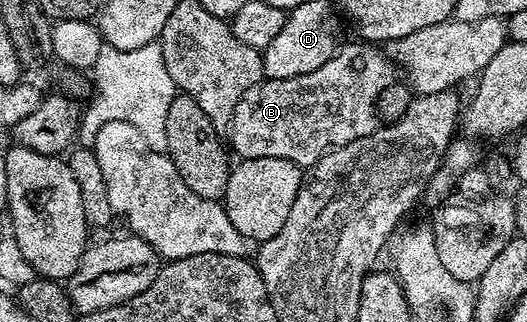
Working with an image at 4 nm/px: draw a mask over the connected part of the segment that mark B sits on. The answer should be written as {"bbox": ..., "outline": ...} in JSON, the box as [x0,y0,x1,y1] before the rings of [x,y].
{"bbox":[229,42,397,170],"outline":[[[358,42],[359,44],[344,43],[338,49],[335,56],[329,58],[323,66],[318,66],[317,70],[312,70],[307,74],[301,74],[299,77],[281,78],[280,80],[264,79],[256,88],[251,88],[241,98],[241,102],[237,102],[235,113],[229,125],[229,133],[231,132],[231,144],[229,140],[229,148],[232,153],[236,152],[236,157],[248,160],[249,158],[285,158],[289,162],[299,165],[300,168],[307,170],[320,160],[326,152],[332,152],[334,148],[345,146],[349,142],[353,142],[357,138],[365,138],[369,133],[374,132],[377,127],[377,117],[375,114],[375,103],[381,94],[381,90],[385,90],[385,86],[396,83],[397,68],[394,63],[382,51],[379,52],[378,47],[372,46],[367,42]]]}

